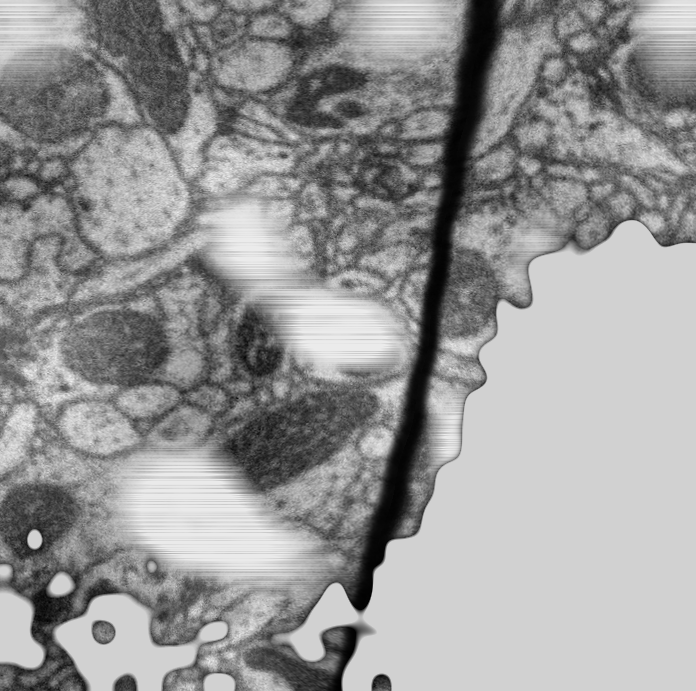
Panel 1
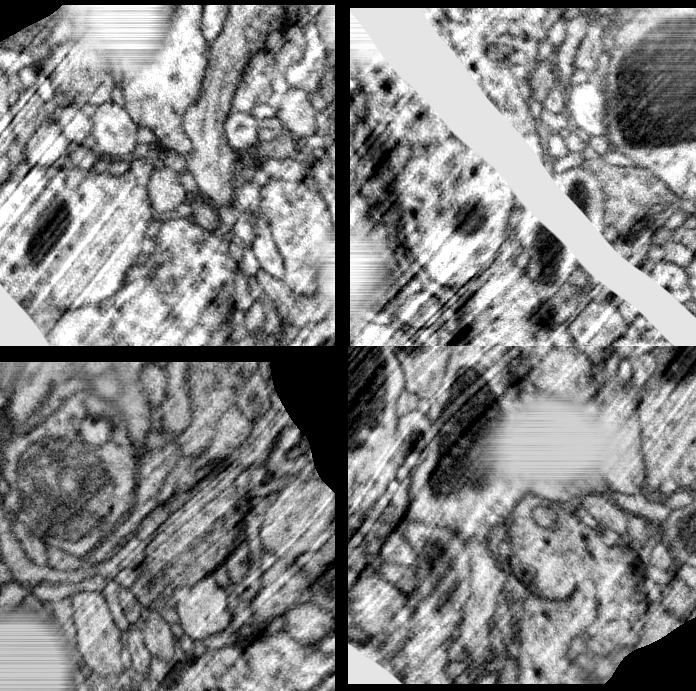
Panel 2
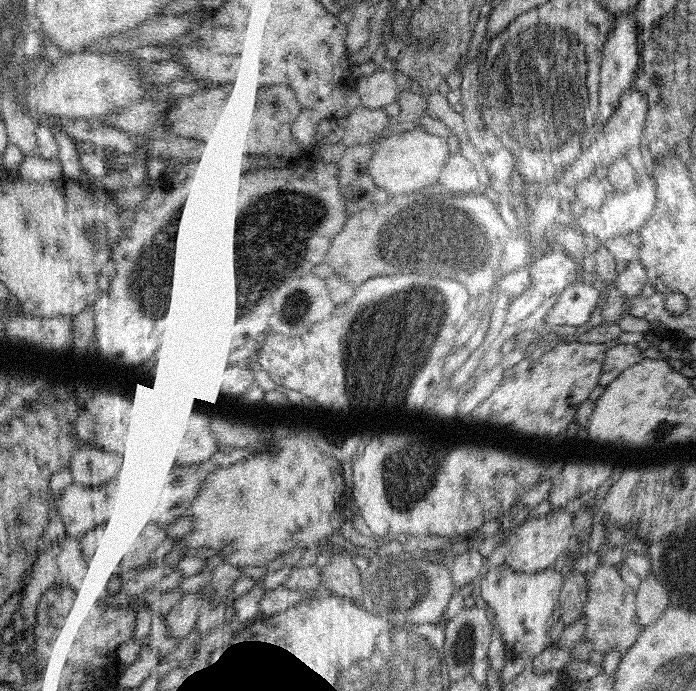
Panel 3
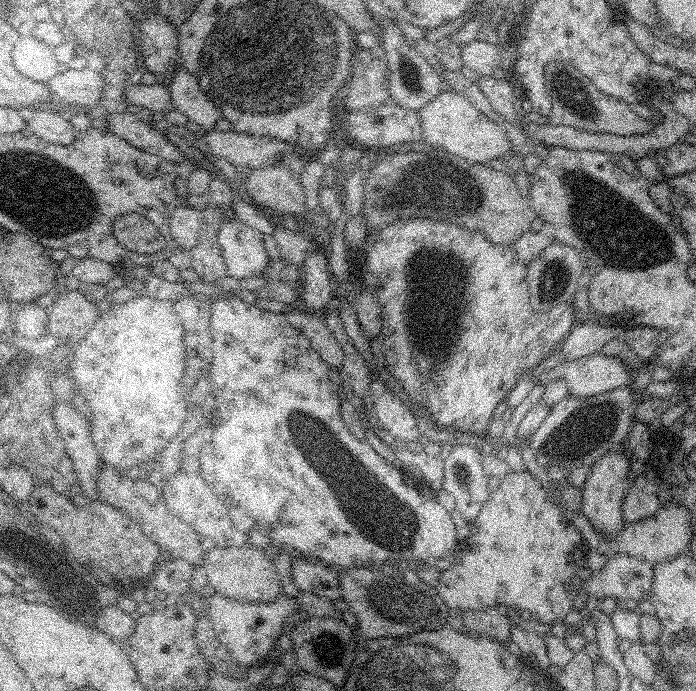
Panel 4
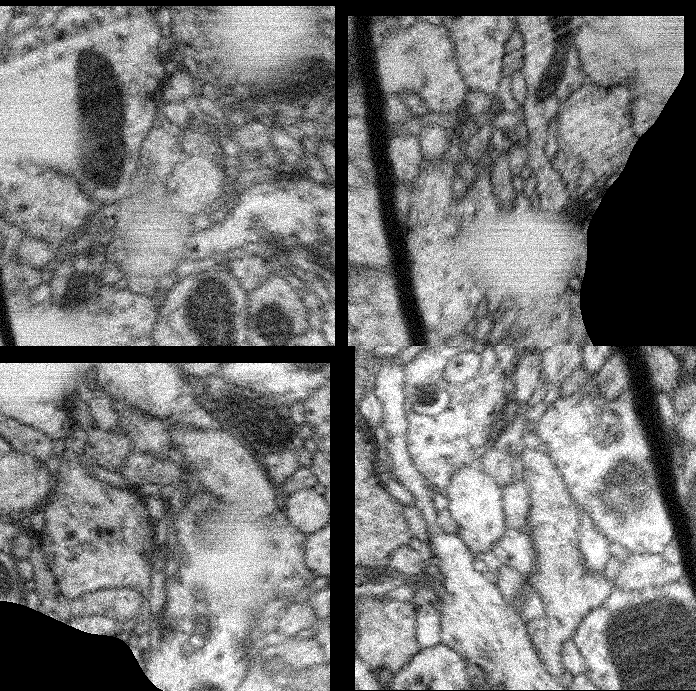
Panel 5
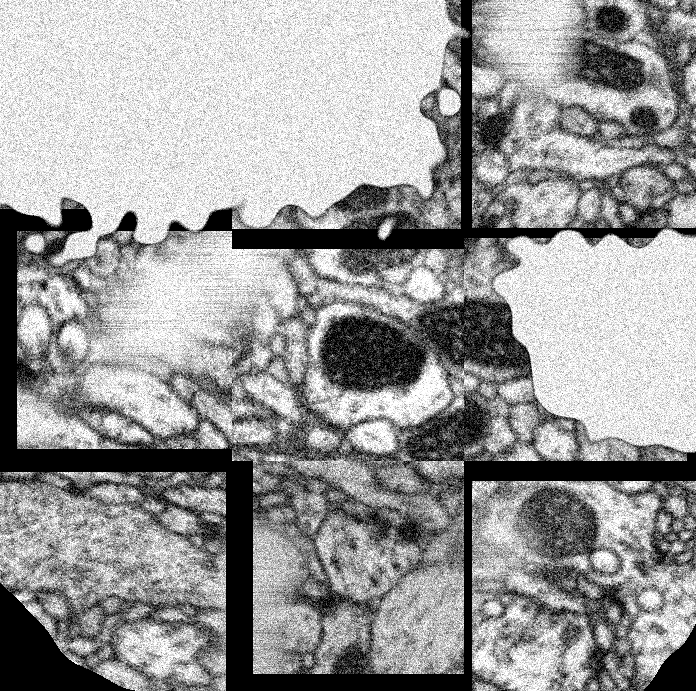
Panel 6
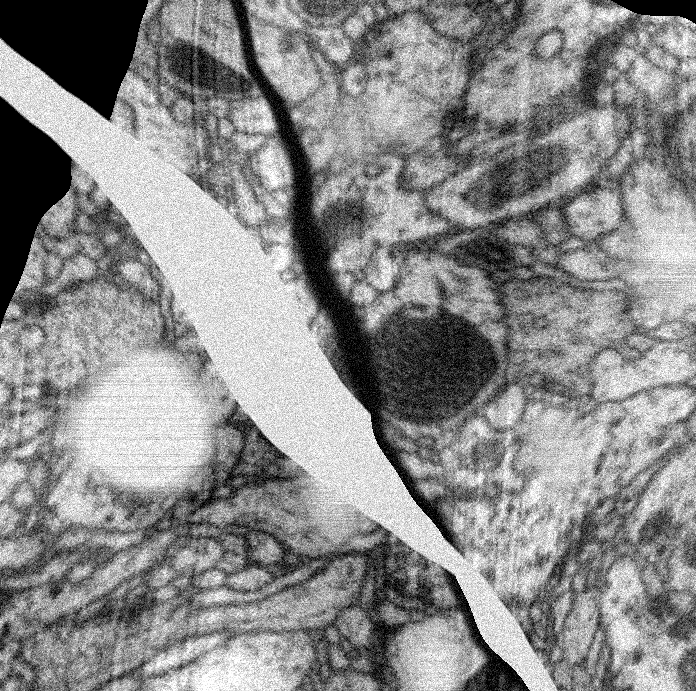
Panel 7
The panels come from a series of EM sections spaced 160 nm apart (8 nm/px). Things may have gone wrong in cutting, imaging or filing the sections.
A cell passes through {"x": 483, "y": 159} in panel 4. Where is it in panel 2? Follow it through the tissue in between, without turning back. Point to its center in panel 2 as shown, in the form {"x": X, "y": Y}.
{"x": 99, "y": 643}

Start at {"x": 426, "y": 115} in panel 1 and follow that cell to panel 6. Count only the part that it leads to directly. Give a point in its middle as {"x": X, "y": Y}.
{"x": 178, "y": 519}

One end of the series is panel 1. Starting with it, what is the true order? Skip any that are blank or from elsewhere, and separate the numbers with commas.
1, 6, 5, 7, 2, 3, 4

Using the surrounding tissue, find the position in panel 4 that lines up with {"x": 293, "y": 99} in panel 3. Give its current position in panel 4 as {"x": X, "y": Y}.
{"x": 558, "y": 78}

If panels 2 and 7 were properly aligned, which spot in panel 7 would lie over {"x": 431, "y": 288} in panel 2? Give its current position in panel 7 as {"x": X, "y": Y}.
{"x": 686, "y": 420}

